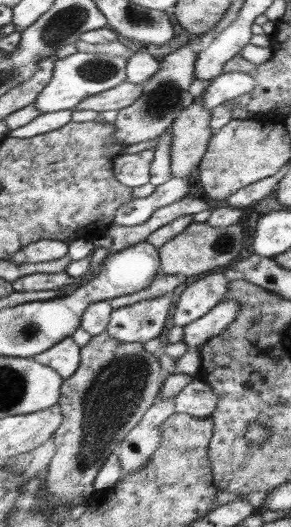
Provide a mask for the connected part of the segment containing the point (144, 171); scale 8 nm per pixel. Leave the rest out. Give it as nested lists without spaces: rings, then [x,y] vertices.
[[[144,150],[138,154],[118,153],[112,159],[115,178],[128,188],[141,187],[149,182],[150,168],[155,150]]]

